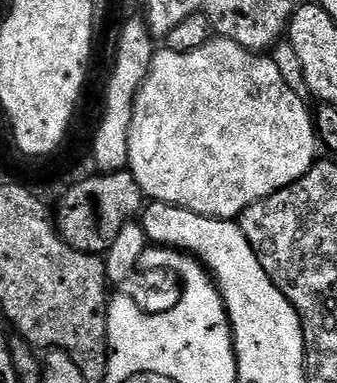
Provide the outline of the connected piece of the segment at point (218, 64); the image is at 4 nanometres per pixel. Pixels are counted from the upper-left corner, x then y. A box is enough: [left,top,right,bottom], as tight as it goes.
[128,37,320,220]

